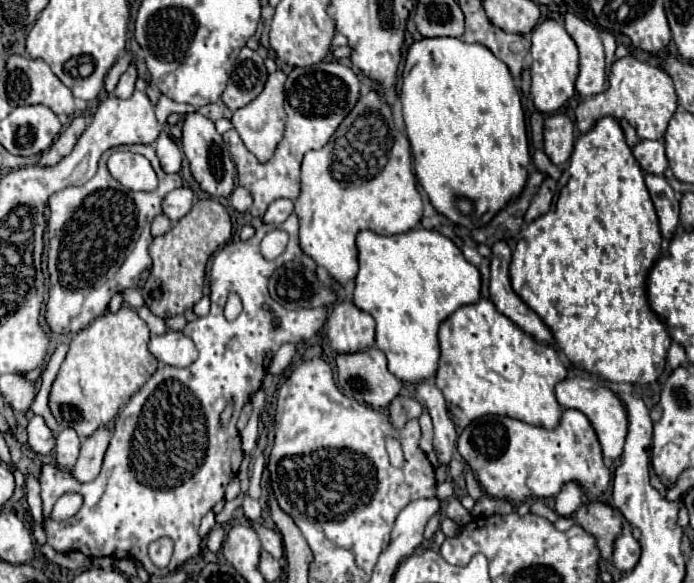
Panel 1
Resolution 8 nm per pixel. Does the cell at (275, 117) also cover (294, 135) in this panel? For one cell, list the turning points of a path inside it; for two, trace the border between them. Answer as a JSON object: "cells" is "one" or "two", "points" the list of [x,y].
{"cells":"two","points":[[234,128],[246,149],[252,155],[255,155],[261,164],[266,164],[272,160],[280,141],[283,139],[287,119],[284,109],[286,71]]}

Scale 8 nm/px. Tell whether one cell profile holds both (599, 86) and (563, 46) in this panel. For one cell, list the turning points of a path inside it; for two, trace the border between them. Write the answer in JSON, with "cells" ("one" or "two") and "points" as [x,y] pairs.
{"cells":"two","points":[[561,21],[567,33],[570,34],[570,37],[572,37],[574,43],[576,43],[576,45],[578,46],[579,73],[575,84],[576,94]]}

